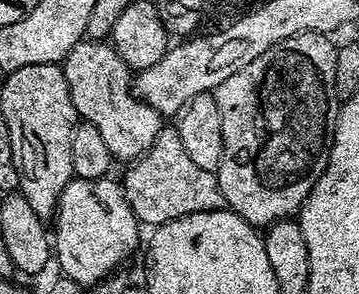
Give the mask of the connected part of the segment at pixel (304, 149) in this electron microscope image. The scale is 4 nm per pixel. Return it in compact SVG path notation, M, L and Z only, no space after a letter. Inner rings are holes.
M320 32L295 34L295 38L283 38L283 42L279 42L279 46L271 46L271 50L267 50L267 54L259 54L259 58L255 58L255 62L243 66L243 70L235 70L235 74L231 74L231 78L227 78L215 89L215 95L219 102L219 118L223 118L223 162L219 162L215 175L219 182L219 190L223 194L229 211L239 214L249 224L268 226L276 220L287 220L296 217L305 205L305 199L311 194L315 182L319 182L319 178L327 166L339 109L339 97L335 90L337 48L329 40L332 39Z

